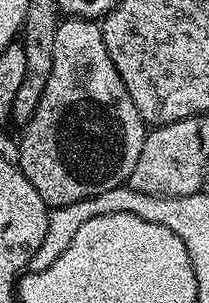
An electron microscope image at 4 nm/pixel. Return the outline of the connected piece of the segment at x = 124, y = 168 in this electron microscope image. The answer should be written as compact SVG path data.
M63 18L56 29L56 45L52 53L52 73L48 73L48 85L44 85L44 94L40 97L40 105L36 105L36 113L32 113L30 120L21 128L22 140L18 143L16 162L18 168L24 173L24 177L28 177L28 181L32 181L32 189L36 189L36 193L40 193L47 208L53 209L72 205L76 201L96 197L108 189L123 186L129 180L132 169L136 169L140 149L144 149L147 130L147 123L140 117L136 105L132 105L132 97L128 97L128 89L124 89L124 81L120 81L120 73L116 73L116 65L112 65L112 57L108 57L108 49L102 40L101 26L92 19Z

